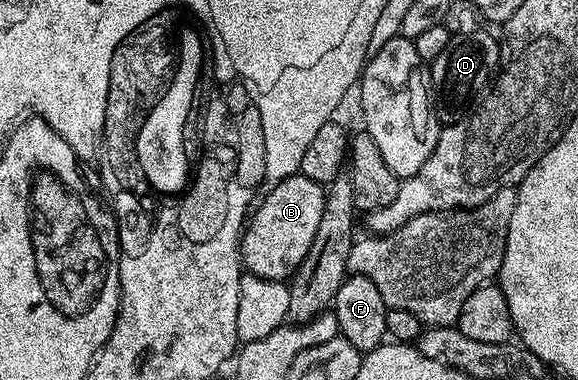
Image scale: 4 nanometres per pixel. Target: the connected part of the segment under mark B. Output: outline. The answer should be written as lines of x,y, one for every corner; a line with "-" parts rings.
302,173
286,177
274,183
267,196
256,205
254,212
246,219
245,229
239,240
239,257
241,266
248,274
263,279
286,281
295,273
309,252
317,234
317,227
323,216
325,202
324,185
313,181

